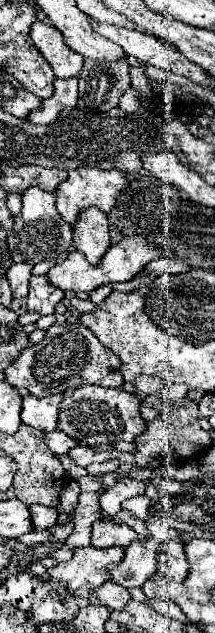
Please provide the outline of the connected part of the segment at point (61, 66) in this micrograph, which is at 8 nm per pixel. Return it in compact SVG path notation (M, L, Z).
M35 21L31 25L29 37L37 51L49 61L57 79L77 77L81 73L85 59L65 45L61 31L57 31L53 25L45 21Z

